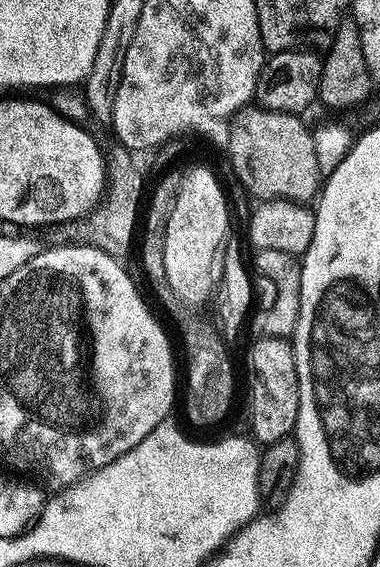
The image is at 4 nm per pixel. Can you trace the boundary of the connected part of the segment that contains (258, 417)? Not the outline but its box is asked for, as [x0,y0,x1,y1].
[248,337,300,445]

